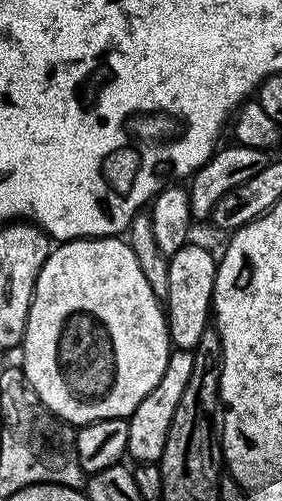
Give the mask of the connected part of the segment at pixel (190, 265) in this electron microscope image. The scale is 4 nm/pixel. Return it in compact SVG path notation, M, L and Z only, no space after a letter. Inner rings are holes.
M186 244L168 257L168 264L168 293L163 306L167 311L169 341L178 350L193 351L211 322L218 259L205 246Z

